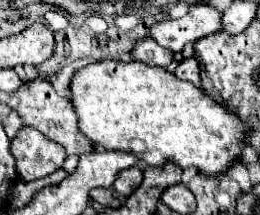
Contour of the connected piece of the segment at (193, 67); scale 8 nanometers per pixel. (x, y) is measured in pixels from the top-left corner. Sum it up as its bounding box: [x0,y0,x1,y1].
[175,59,201,87]

